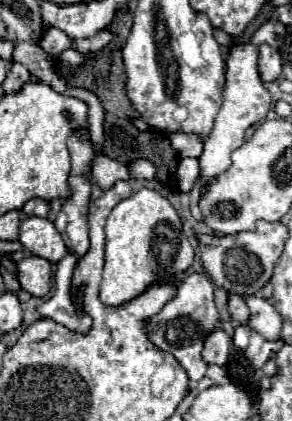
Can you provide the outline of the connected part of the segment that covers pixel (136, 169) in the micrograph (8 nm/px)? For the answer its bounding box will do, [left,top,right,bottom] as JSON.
[130,160,156,180]

